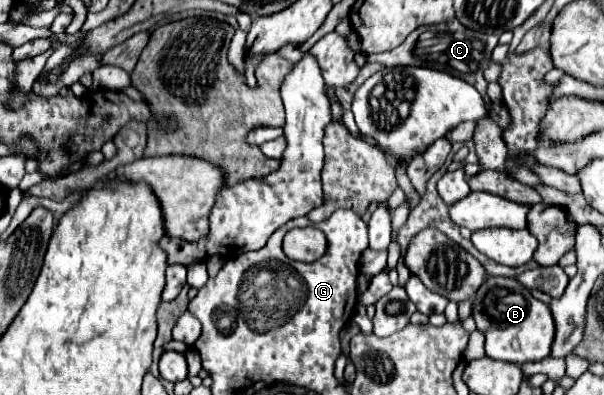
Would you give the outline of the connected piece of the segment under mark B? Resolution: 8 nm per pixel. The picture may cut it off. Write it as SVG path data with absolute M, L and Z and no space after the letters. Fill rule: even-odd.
M489 277L473 297L473 317L475 317L477 329L485 333L485 353L491 359L523 365L527 361L541 361L551 353L551 343L555 339L553 315L545 303L531 297L529 289L519 285L513 277Z

